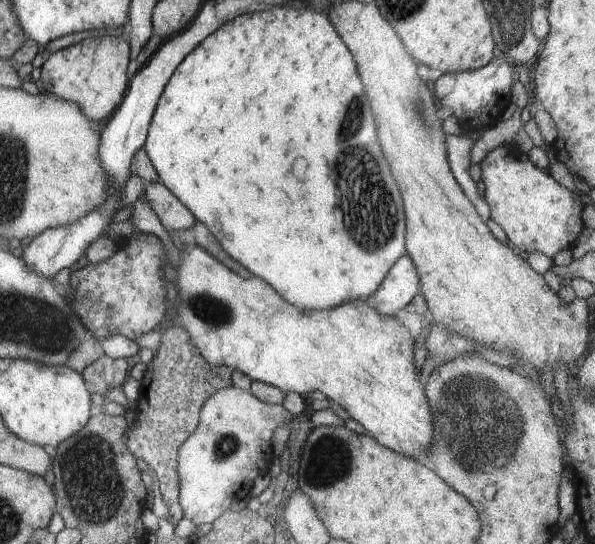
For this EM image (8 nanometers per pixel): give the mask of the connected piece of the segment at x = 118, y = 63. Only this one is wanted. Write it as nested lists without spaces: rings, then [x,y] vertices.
[[[92,36],[52,53],[41,66],[37,86],[41,92],[79,104],[91,121],[104,120],[111,116],[125,97],[130,62],[130,45],[121,36]]]

